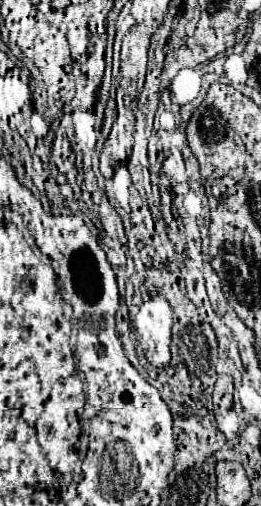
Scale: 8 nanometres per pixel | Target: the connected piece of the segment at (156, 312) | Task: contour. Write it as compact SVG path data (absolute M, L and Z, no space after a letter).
M152 295L150 301L146 301L140 307L140 313L134 319L134 329L140 335L140 347L144 349L144 355L148 359L150 365L166 369L170 363L170 329L172 329L172 309L168 305L168 301L162 295Z

